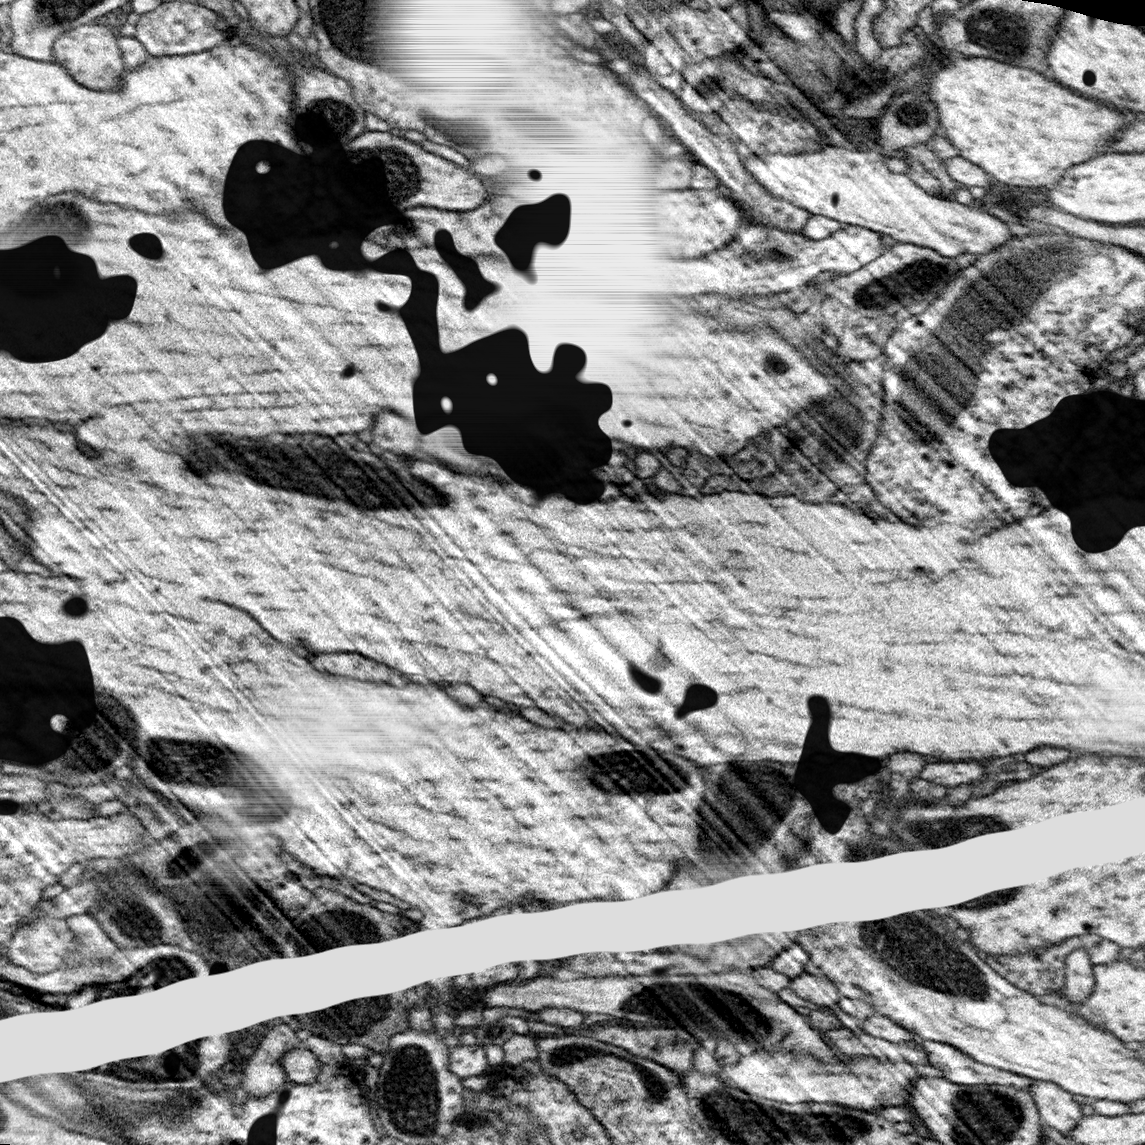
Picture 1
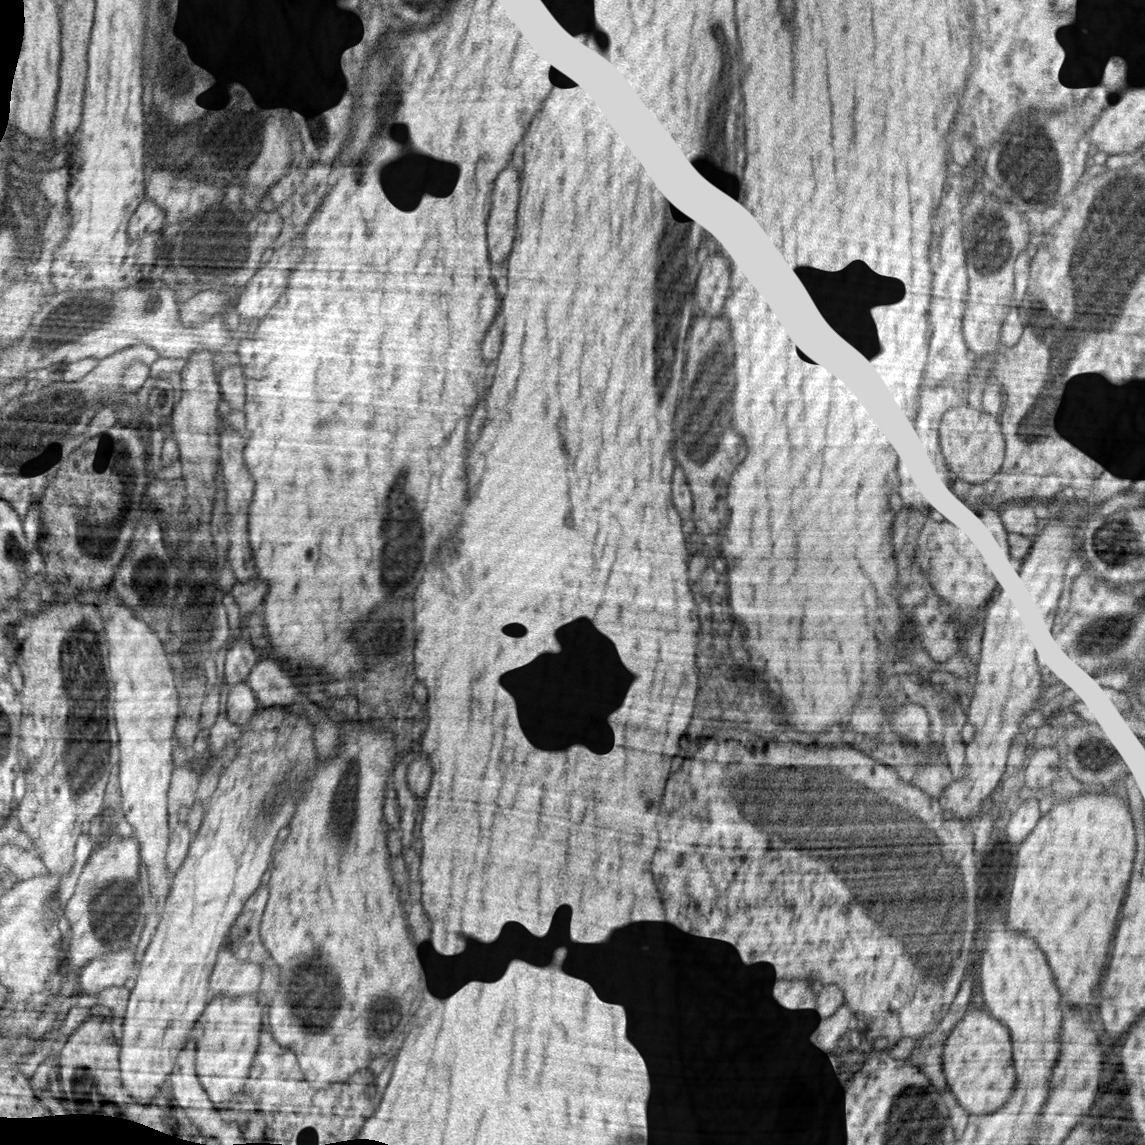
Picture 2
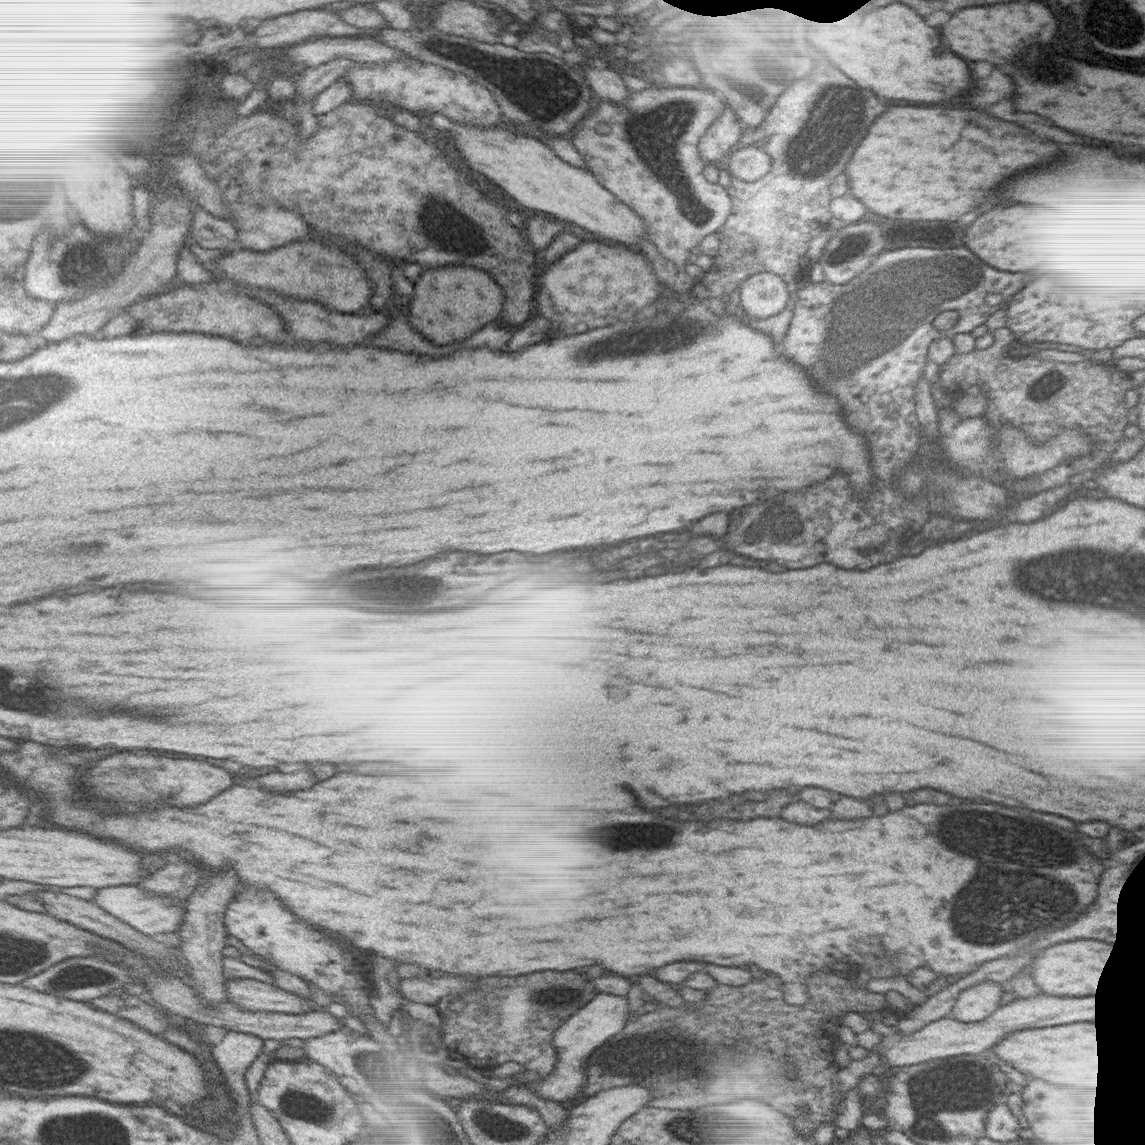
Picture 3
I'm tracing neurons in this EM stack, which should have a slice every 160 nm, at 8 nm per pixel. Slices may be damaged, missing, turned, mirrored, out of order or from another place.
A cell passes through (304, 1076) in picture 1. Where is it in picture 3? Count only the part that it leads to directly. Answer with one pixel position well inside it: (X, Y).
(277, 1144)

